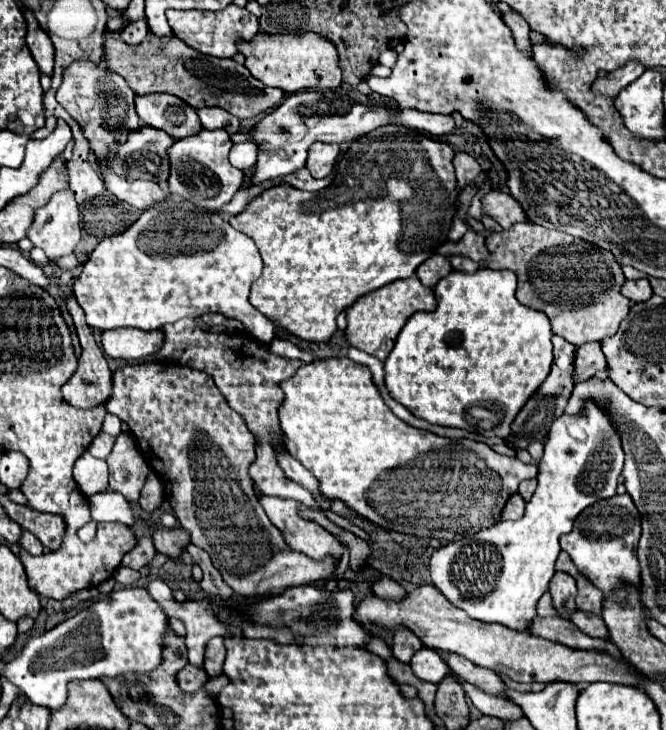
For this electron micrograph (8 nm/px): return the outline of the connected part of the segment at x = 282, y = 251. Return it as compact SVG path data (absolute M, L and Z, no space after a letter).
M404 130L404 134L398 132L398 134L388 134L388 136L372 136L372 134L368 134L368 136L358 138L358 142L354 142L352 148L342 156L342 160L338 162L338 168L336 168L332 184L326 186L324 190L320 190L320 192L304 192L304 190L292 188L290 184L278 184L278 186L272 186L266 192L258 194L254 200L250 200L250 204L244 208L244 212L240 212L238 216L234 216L230 220L230 224L236 230L244 232L246 236L250 236L254 240L254 244L260 250L260 256L264 260L264 272L252 284L252 290L250 290L250 304L256 310L260 310L262 314L270 316L270 320L274 320L280 328L288 330L290 334L296 334L302 340L318 342L318 344L320 342L328 342L332 338L332 334L336 332L336 316L344 308L352 306L360 296L382 288L384 284L390 284L390 282L394 282L398 278L412 276L416 272L416 268L426 258L436 254L436 250L444 242L448 242L448 220L450 220L450 226L452 226L452 220L454 220L454 216L458 212L458 180L456 180L456 174L454 174L452 156L454 156L454 150L448 144L432 140L432 138L426 138L420 132L416 132L416 130Z

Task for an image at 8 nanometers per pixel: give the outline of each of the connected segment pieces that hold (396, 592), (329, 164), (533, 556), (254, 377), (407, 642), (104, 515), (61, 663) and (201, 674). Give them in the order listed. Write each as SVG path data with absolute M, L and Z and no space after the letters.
M384 576L374 582L372 590L374 590L374 594L376 594L378 598L382 598L382 600L396 600L396 602L398 602L398 600L404 600L404 598L406 598L406 590L404 590L396 580L384 578Z
M314 142L308 150L308 162L306 168L314 178L326 178L336 164L336 158L340 154L338 144L324 144L324 142Z
M586 404L580 416L566 416L566 414L560 416L550 426L548 438L544 442L544 456L538 466L540 468L538 488L530 498L530 502L526 504L524 518L518 522L508 522L508 520L498 522L492 528L480 530L472 538L462 538L436 550L430 558L430 574L434 586L438 586L440 592L456 608L462 608L466 614L470 614L476 620L500 622L518 632L530 632L530 624L536 616L536 604L542 592L548 590L548 582L556 572L554 562L560 554L558 538L572 530L574 518L586 506L616 494L616 484L618 484L622 464L624 464L624 452L618 434L614 432L610 418L602 410L598 410L598 406Z
M182 318L174 324L162 326L160 330L164 334L164 344L154 354L154 358L158 362L166 362L166 364L174 364L174 366L188 366L188 368L202 370L202 372L210 374L214 378L218 390L222 392L222 396L230 404L230 408L234 408L246 420L248 430L256 438L256 458L248 468L250 478L254 480L256 488L262 494L268 494L268 496L298 500L300 504L306 504L310 510L322 512L334 524L338 524L338 526L346 528L348 532L367 540L369 534L366 531L354 526L348 518L338 516L330 510L324 510L308 490L304 490L296 482L288 480L284 470L278 464L278 452L276 452L276 446L274 446L272 440L274 440L274 436L278 436L284 442L284 432L282 432L280 420L278 420L278 408L284 400L284 392L280 388L280 382L294 376L296 370L304 362L302 360L290 360L290 358L284 358L284 356L276 356L270 350L268 344L264 344L260 340L254 340L254 338L250 338L246 334L240 334L240 332L236 332L236 334L204 332L202 328L198 328L194 324L194 320L184 320Z
M398 626L394 632L394 644L392 644L394 658L408 664L418 648L422 648L422 642L418 640L418 636L414 636L414 632L410 632L410 628Z
M114 490L94 494L88 498L88 502L90 502L90 512L94 522L122 522L128 524L130 528L136 522L126 498L122 498L122 494Z
M134 586L114 590L104 600L88 606L56 628L32 636L20 656L6 664L2 676L18 686L32 704L56 712L66 702L66 684L72 679L120 676L126 672L150 672L156 668L156 664L160 664L166 622L168 616L146 588Z
M186 666L176 674L176 682L184 692L196 692L202 688L202 684L208 680L208 674L196 666Z

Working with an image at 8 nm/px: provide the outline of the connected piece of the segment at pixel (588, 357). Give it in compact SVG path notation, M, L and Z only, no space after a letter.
M590 342L584 344L580 348L576 348L576 372L574 372L574 382L582 382L588 380L600 372L606 372L606 358L602 352L602 344L600 342Z

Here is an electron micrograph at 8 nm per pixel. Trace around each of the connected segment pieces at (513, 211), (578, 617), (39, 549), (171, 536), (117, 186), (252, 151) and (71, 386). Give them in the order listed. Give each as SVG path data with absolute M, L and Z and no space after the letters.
M492 190L482 200L482 210L488 212L504 230L512 228L518 222L528 222L522 204L518 204L518 200L500 190Z
M574 610L570 614L570 620L588 636L594 638L608 638L608 628L602 620L602 616L592 614L592 612L582 612L582 610Z
M24 532L24 534L22 534L20 546L22 546L28 554L32 554L32 556L42 556L42 554L44 554L42 542L40 542L36 536L32 536L30 532Z
M156 530L152 540L154 540L154 546L158 552L168 554L172 558L178 558L180 552L184 550L184 546L190 542L188 534L184 530Z
M100 166L100 172L104 174L106 188L120 202L126 202L130 206L136 206L140 210L146 210L146 208L154 206L156 202L166 200L164 190L156 182L144 182L144 180L126 182L126 180L118 178L110 168L102 168L102 166Z
M244 142L244 144L234 144L232 152L230 152L230 162L240 168L240 170L248 170L254 166L256 160L256 144L252 142Z
M74 298L68 300L68 310L72 314L72 320L74 320L74 326L76 326L76 332L78 332L78 338L80 338L80 346L82 346L82 354L80 354L80 360L78 360L78 368L76 372L70 376L70 380L62 386L62 394L64 394L64 400L76 408L82 408L82 410L90 410L90 408L96 408L96 406L106 406L106 402L110 400L112 396L112 372L108 368L108 362L102 354L102 350L98 348L94 336L92 336L92 330L90 326L86 324L84 320L84 312L82 308L78 306L78 302Z

